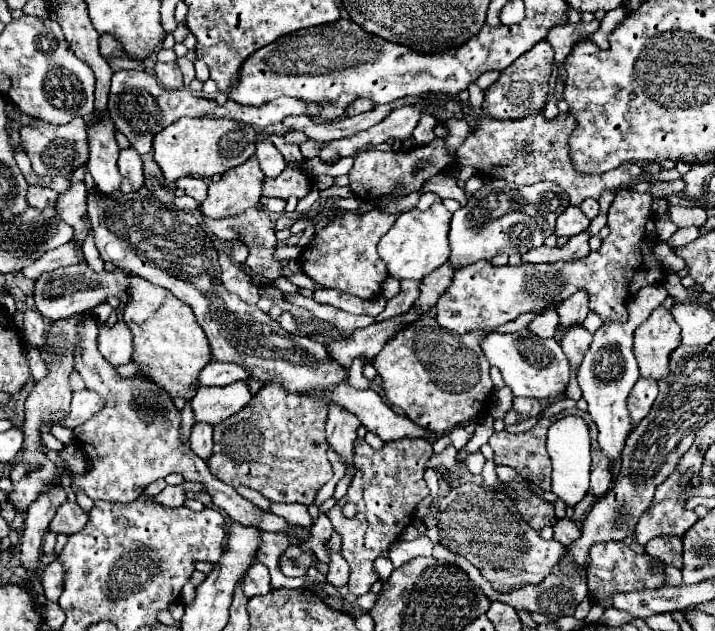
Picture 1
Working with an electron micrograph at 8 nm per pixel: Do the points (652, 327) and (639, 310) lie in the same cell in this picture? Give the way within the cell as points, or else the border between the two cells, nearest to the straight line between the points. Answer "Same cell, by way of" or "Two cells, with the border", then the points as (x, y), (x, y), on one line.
Two cells, with the border (641, 376), (638, 360), (634, 353), (633, 336), (635, 330), (650, 316), (651, 310), (663, 304)

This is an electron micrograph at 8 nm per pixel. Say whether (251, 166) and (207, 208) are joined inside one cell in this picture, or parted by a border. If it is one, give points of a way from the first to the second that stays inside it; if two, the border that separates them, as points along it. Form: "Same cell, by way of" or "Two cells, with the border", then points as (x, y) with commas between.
Same cell, by way of (212, 208)

